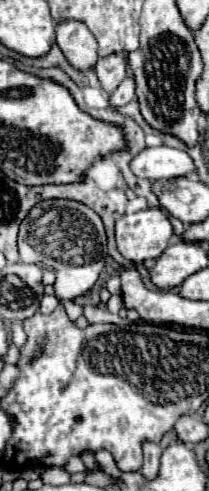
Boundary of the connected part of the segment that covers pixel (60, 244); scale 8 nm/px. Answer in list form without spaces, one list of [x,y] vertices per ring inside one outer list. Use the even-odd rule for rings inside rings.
[[[45,200],[39,202],[19,228],[19,254],[23,262],[55,272],[55,296],[59,302],[85,296],[97,282],[107,256],[107,236],[101,218],[81,202]]]

